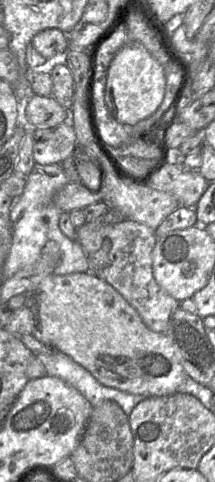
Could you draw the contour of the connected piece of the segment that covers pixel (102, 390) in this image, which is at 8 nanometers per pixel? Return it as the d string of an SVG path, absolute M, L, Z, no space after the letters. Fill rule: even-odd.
M57 352L54 354L34 354L46 368L47 376L58 377L77 389L94 407L104 400L116 402L129 416L132 410L146 396L134 395L99 383L92 374L77 364L68 355Z

